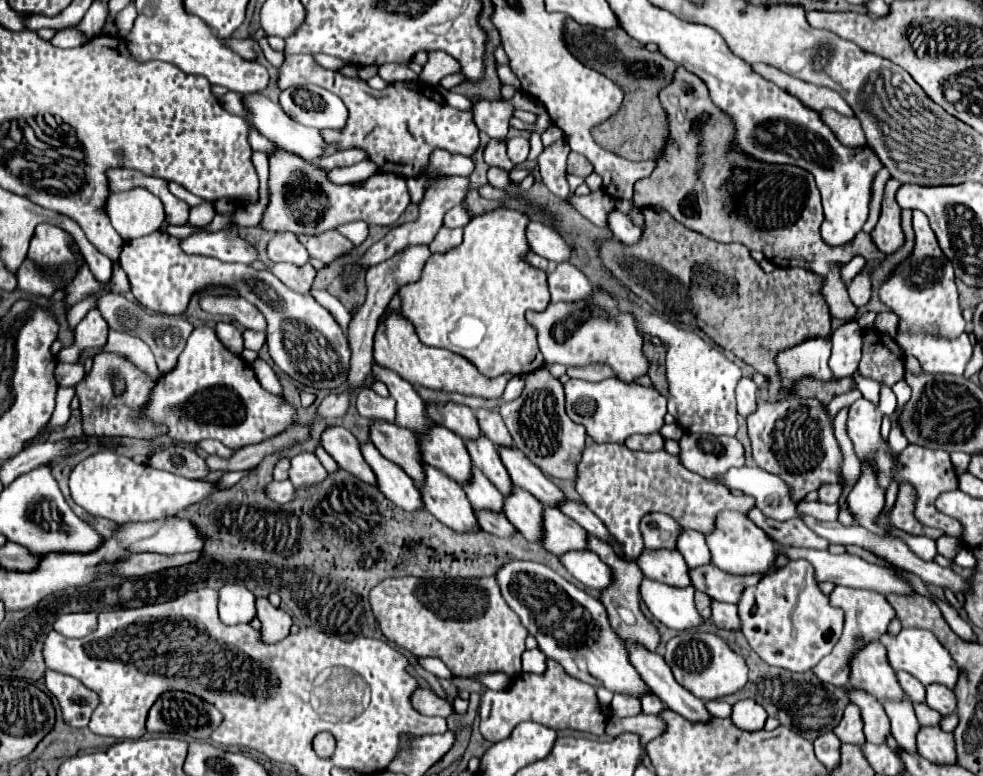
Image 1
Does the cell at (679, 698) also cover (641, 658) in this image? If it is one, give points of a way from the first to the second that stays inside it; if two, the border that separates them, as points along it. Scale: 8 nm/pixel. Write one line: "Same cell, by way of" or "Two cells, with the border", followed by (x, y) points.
Same cell, by way of (656, 681)

